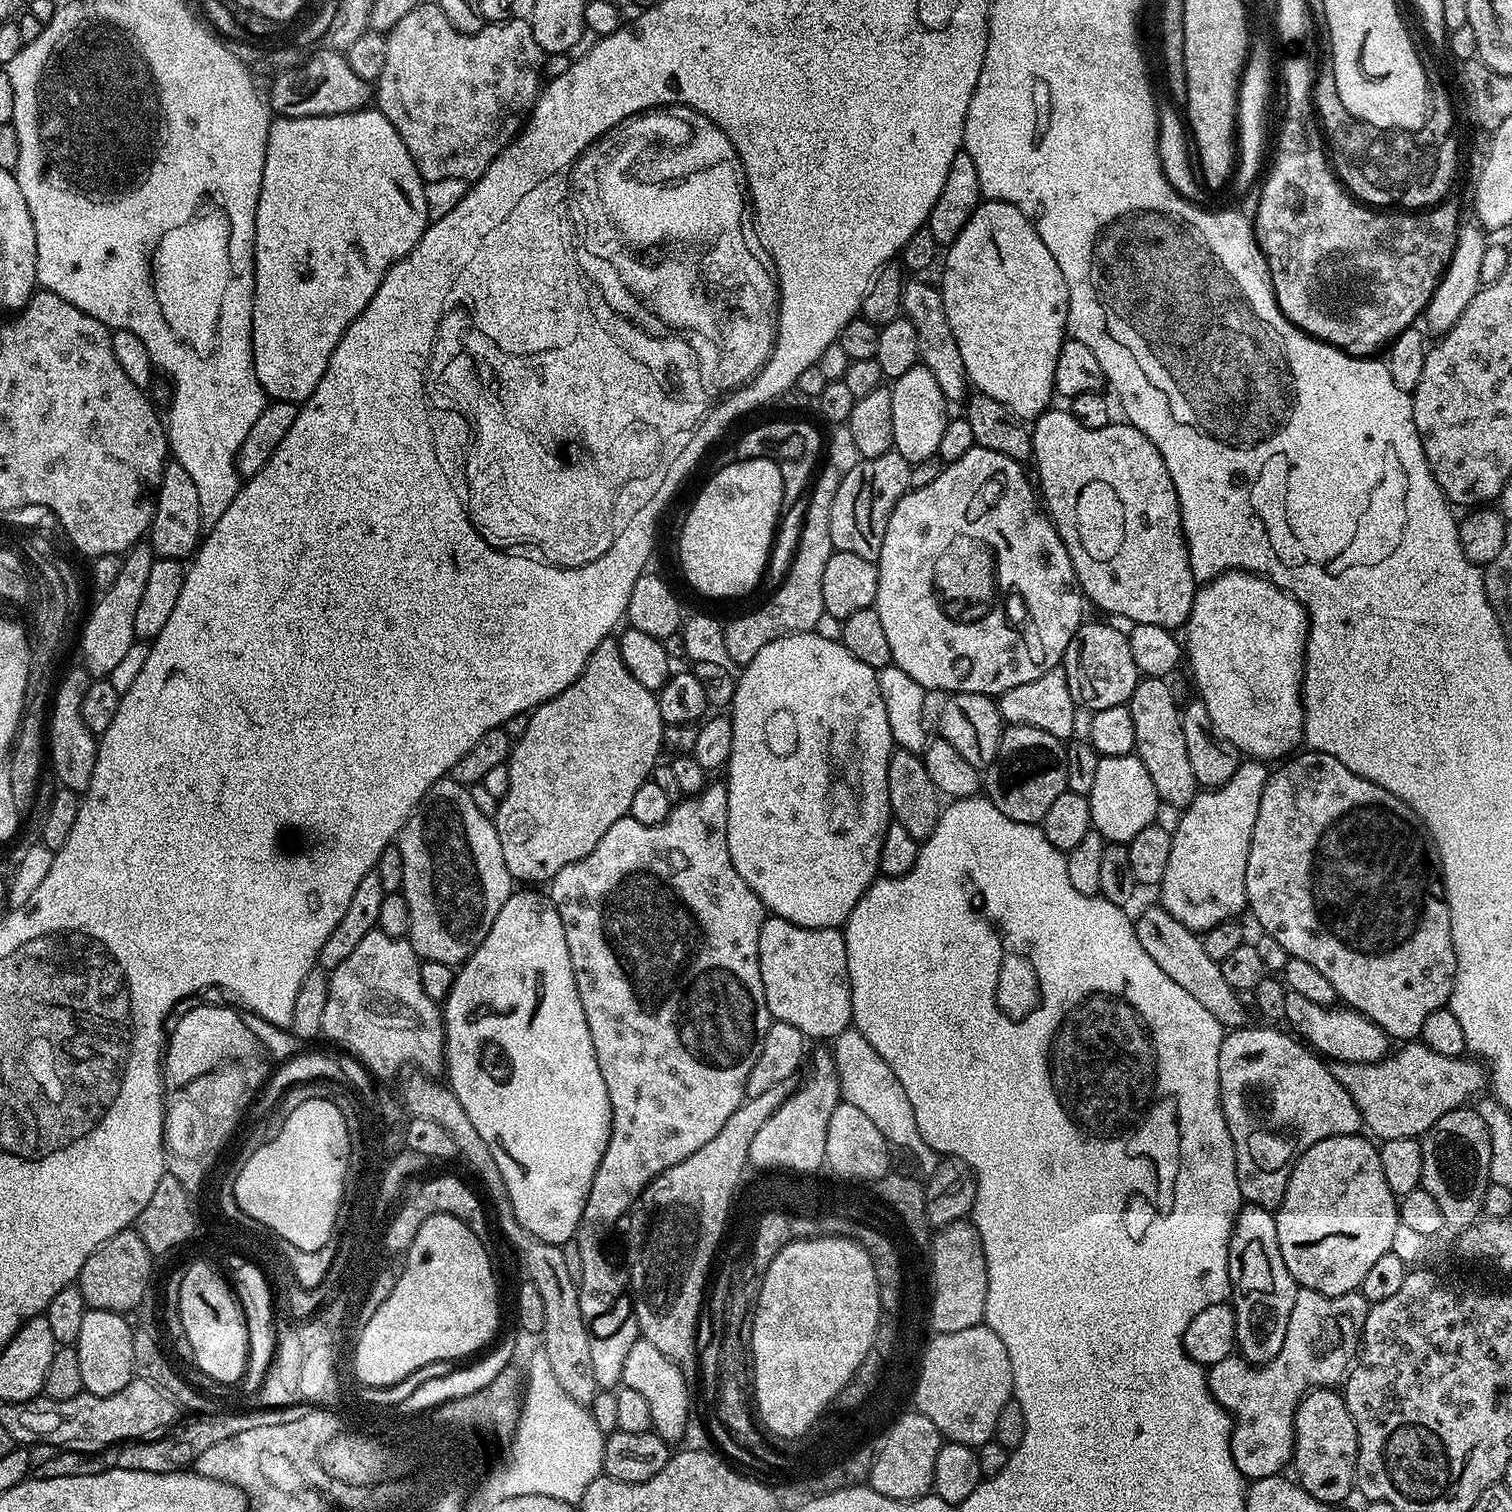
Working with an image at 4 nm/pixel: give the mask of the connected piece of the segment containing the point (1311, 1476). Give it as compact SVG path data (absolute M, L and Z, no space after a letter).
M1315 1388L1300 1399L1296 1407L1296 1421L1292 1424L1296 1431L1296 1441L1292 1451L1291 1467L1296 1468L1295 1479L1301 1488L1318 1502L1335 1506L1340 1504L1348 1495L1353 1495L1356 1486L1356 1459L1358 1458L1358 1430L1354 1426L1354 1418L1350 1418L1350 1410L1346 1410L1346 1402L1339 1391L1331 1388Z

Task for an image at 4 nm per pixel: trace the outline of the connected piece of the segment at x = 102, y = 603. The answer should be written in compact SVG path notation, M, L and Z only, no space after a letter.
M141 542L129 549L122 558L122 568L116 581L100 594L100 600L91 610L80 636L79 660L91 677L111 677L114 666L122 662L130 646L135 644L134 616L138 612L138 603L142 600L155 559L155 552L149 543Z

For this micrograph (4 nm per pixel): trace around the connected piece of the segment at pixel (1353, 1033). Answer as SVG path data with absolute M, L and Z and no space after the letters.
M1285 991L1284 997L1286 998L1284 1020L1289 1024L1287 1027L1305 1045L1315 1049L1321 1057L1332 1062L1341 1060L1351 1064L1377 1064L1379 1060L1389 1055L1390 1038L1361 1012L1355 1012L1353 1008L1347 1006L1329 1006L1310 1002L1310 998L1297 992Z

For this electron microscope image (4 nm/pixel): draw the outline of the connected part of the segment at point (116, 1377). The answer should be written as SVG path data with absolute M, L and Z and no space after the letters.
M88 1308L82 1318L82 1331L74 1345L78 1354L78 1366L82 1370L84 1391L95 1396L118 1394L134 1378L132 1359L133 1330L123 1321L121 1313Z

